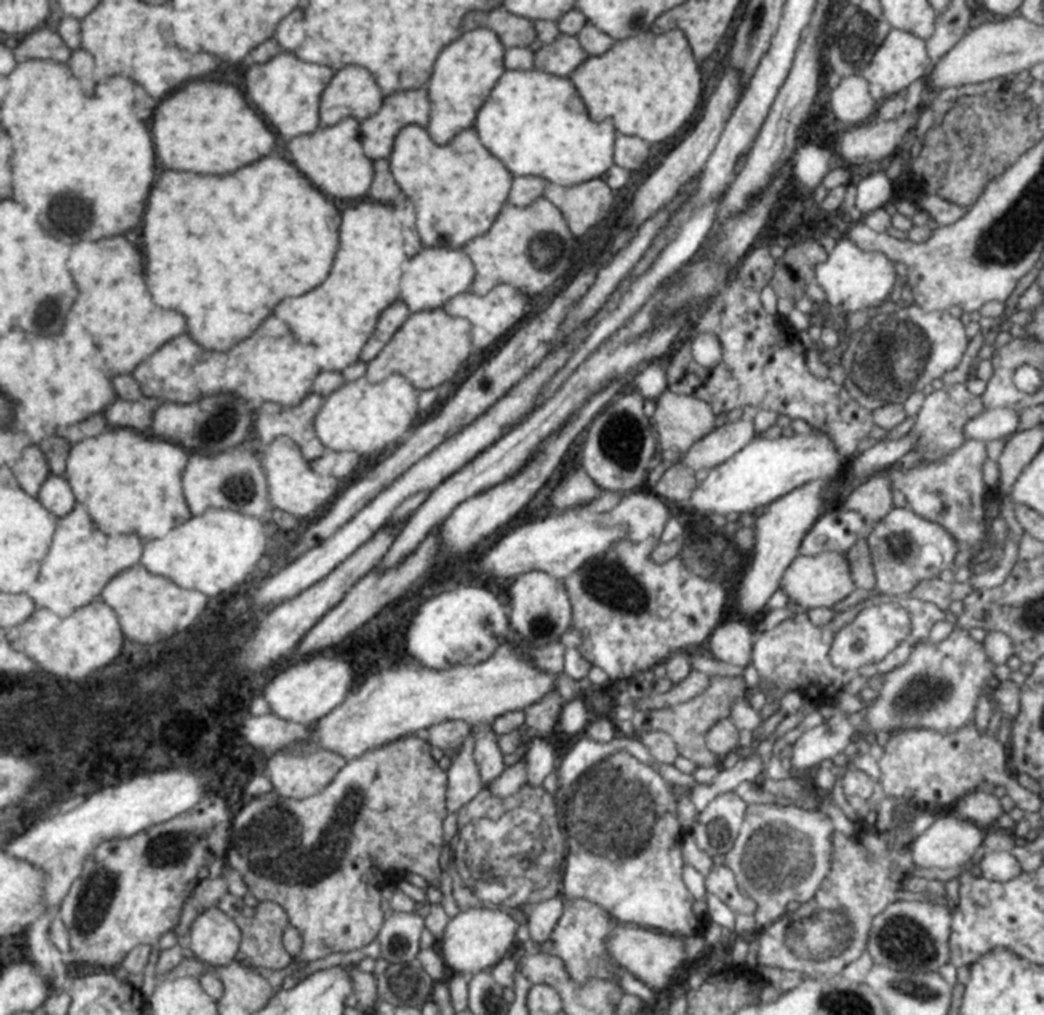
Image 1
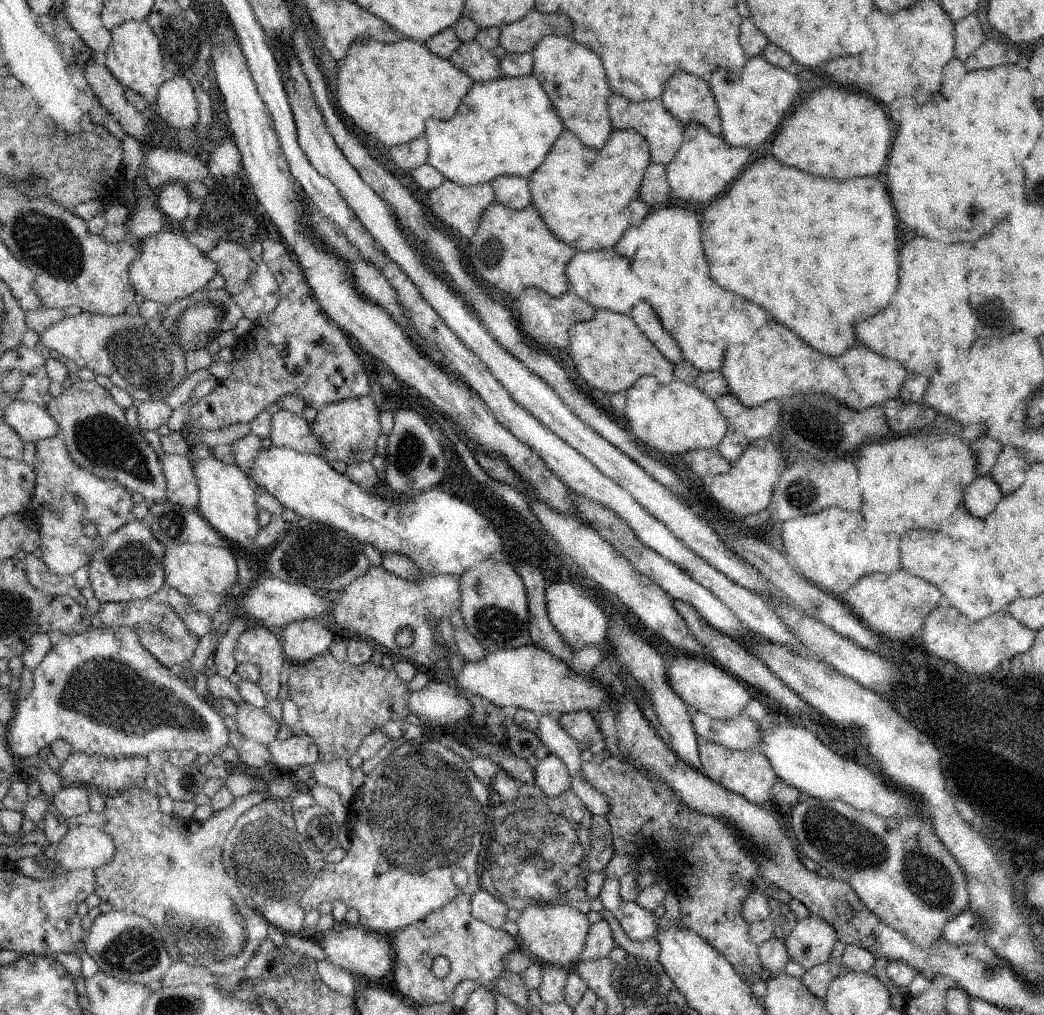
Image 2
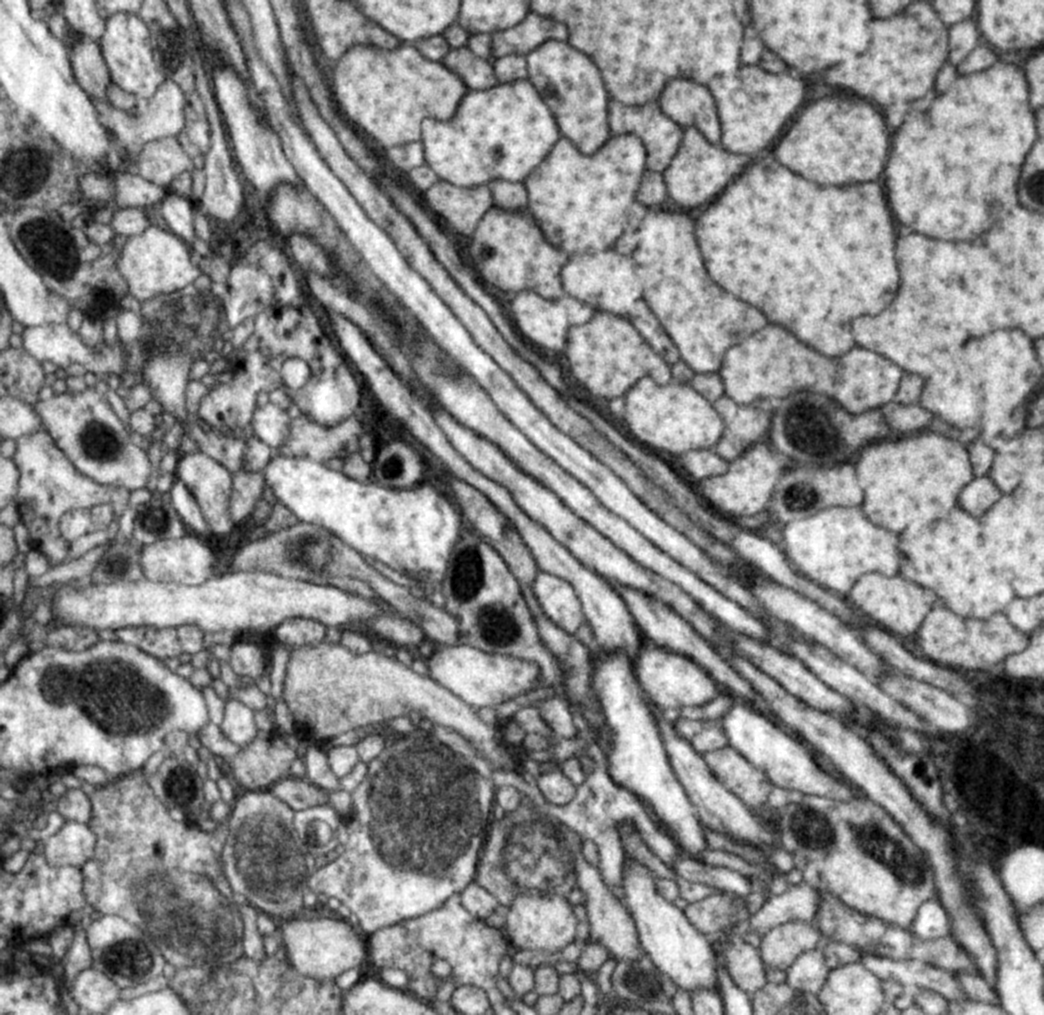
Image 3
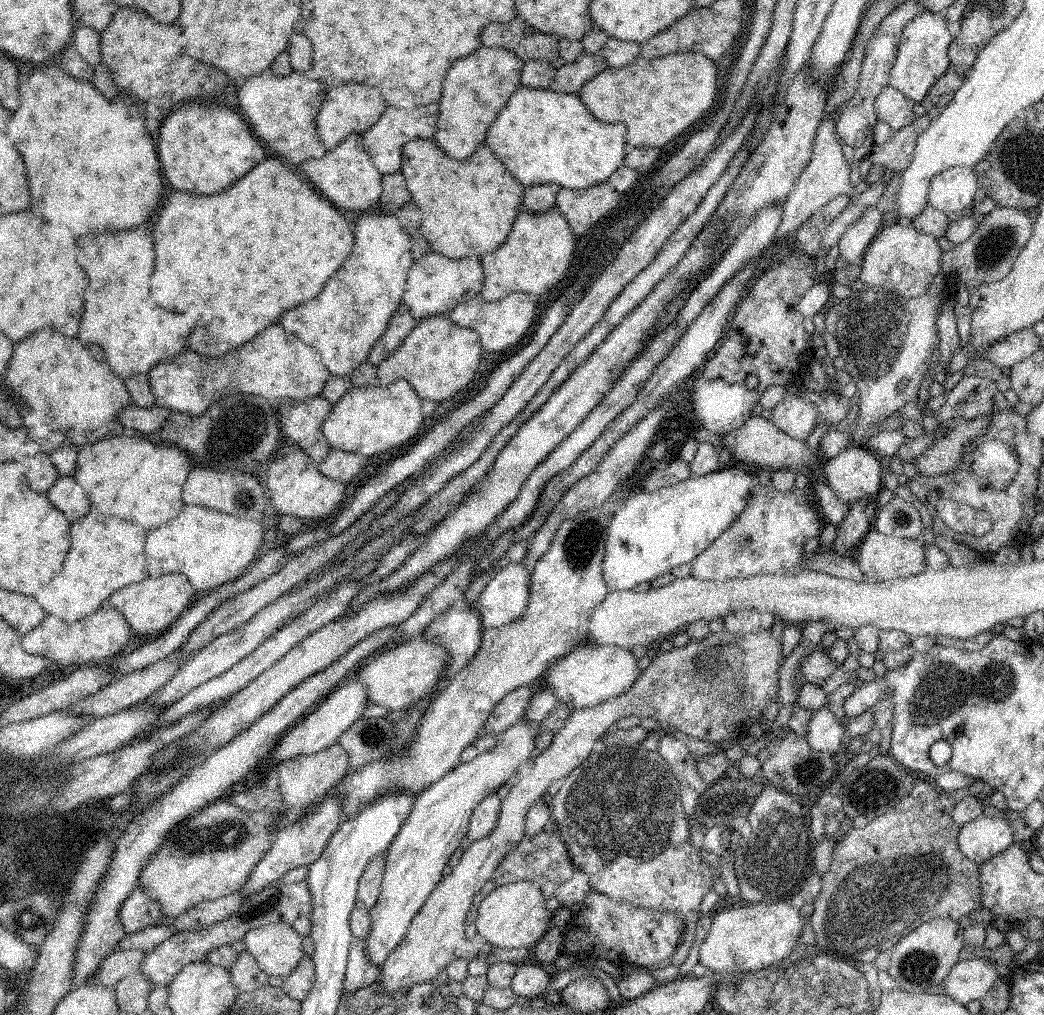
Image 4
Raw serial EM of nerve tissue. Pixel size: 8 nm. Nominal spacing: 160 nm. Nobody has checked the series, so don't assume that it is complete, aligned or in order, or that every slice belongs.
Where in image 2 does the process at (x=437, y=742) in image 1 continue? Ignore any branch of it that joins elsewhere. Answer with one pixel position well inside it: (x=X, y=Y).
(x=582, y=727)

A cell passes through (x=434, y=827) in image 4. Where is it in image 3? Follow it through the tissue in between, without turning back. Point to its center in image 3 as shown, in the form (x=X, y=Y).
(x=675, y=949)

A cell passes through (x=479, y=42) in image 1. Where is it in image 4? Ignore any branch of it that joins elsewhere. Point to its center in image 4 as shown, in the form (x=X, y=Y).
(x=478, y=87)

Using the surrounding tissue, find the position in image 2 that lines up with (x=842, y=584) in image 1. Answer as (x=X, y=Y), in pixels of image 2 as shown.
(x=201, y=584)

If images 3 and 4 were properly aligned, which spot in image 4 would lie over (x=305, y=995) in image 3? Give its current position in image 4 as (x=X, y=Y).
(x=738, y=995)

